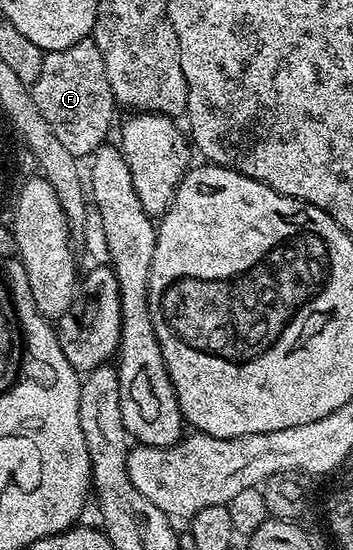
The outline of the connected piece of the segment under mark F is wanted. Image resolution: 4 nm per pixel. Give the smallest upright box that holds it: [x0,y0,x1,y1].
[31,37,118,159]

